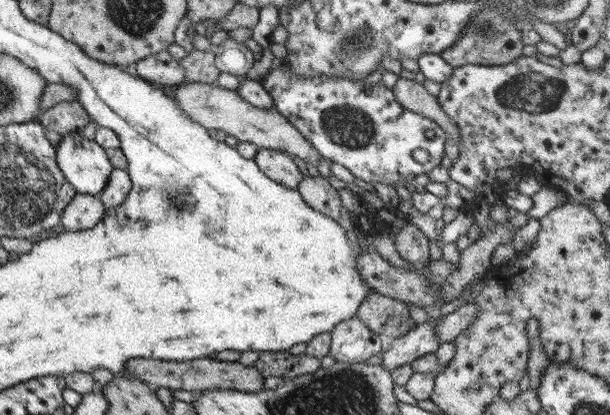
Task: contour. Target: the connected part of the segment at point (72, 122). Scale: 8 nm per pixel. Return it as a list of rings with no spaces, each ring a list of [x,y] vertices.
[[[72,100],[59,102],[53,109],[40,113],[36,120],[44,129],[62,136],[74,131],[81,132],[88,119],[82,106]]]

